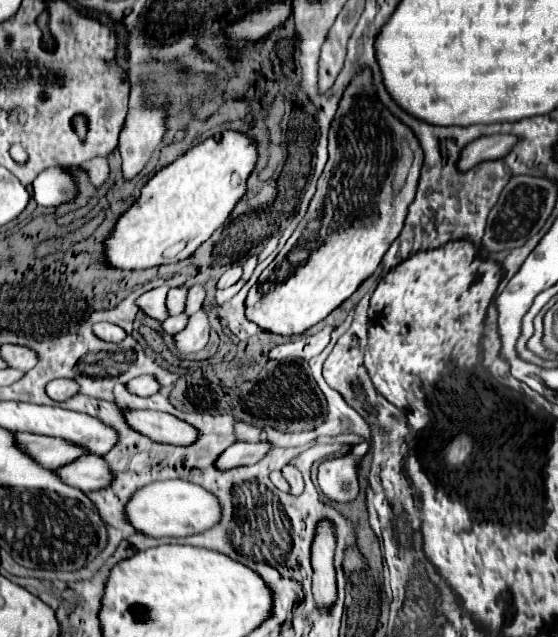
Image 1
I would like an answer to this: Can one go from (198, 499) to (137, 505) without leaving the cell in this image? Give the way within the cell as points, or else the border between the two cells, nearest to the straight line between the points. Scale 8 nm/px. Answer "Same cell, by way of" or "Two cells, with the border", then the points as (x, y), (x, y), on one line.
Same cell, by way of (168, 505)

